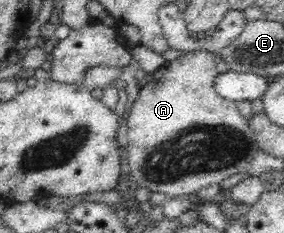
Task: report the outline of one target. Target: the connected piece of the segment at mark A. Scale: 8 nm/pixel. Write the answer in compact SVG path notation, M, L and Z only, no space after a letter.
M194 51L185 53L173 61L166 62L157 72L152 73L152 80L139 90L138 96L132 104L127 118L128 143L124 153L125 162L130 164L130 176L134 178L134 182L147 188L150 192L164 192L167 199L182 196L183 194L192 194L193 192L198 192L201 188L206 188L214 184L218 185L222 180L226 180L234 176L234 174L247 171L254 158L256 158L259 146L253 135L252 127L249 125L249 120L246 120L238 111L234 104L235 101L222 98L215 91L214 83L218 76L216 60L217 56L211 52Z

